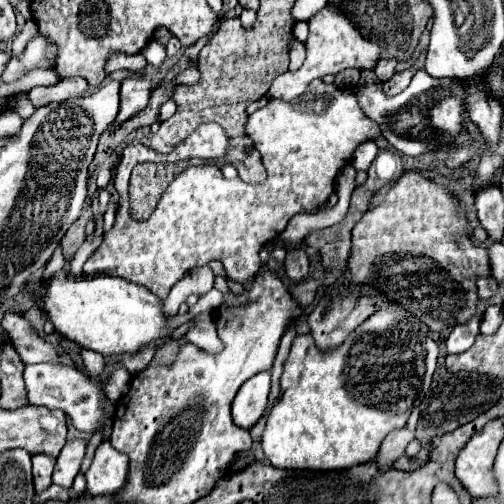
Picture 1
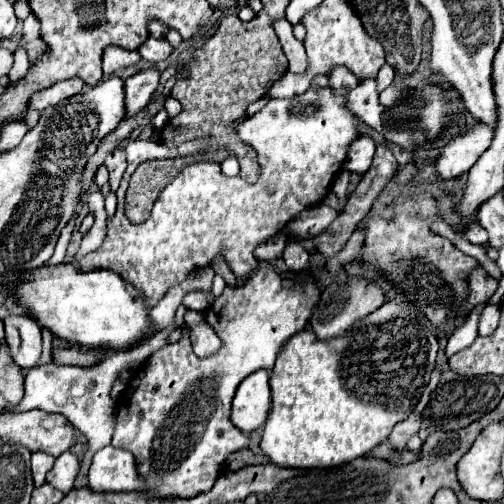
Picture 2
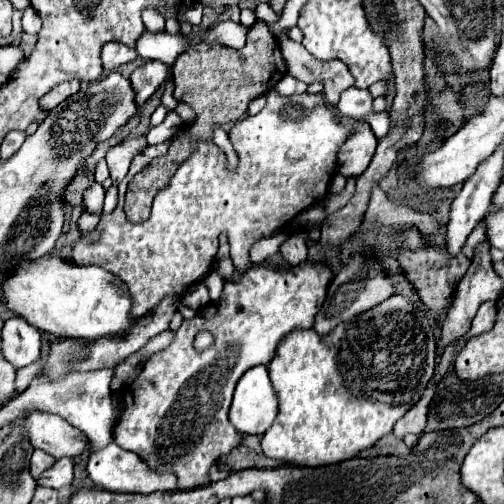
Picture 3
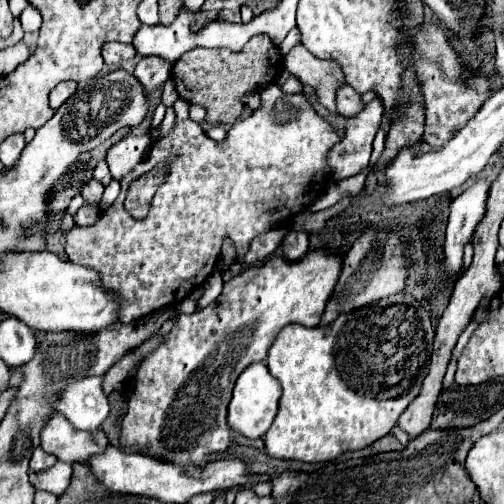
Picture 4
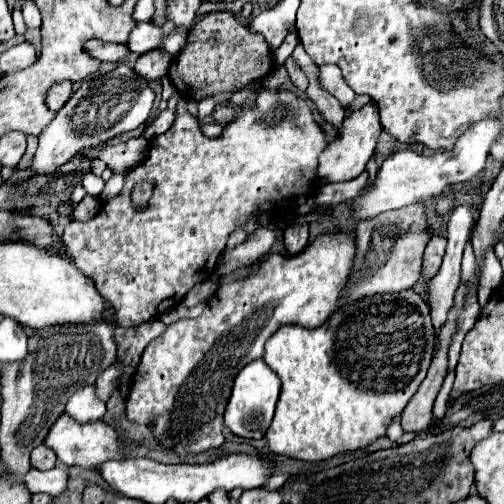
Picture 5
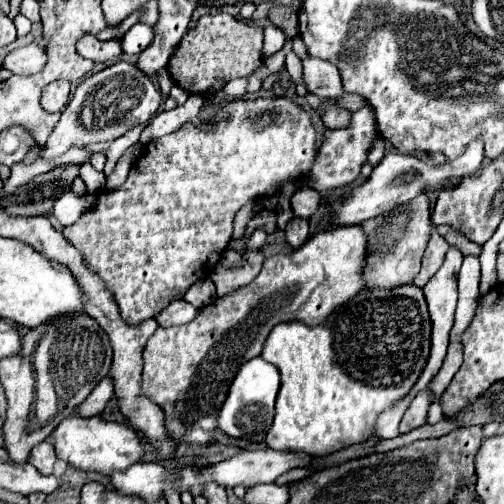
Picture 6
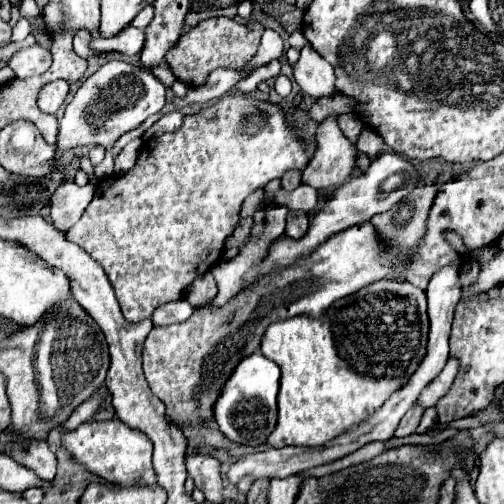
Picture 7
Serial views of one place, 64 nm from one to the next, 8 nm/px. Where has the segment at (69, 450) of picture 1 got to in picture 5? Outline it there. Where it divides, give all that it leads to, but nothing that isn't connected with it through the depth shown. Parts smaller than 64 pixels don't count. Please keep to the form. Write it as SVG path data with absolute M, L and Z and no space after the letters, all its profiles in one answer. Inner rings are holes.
M30 468L28 474L22 478L22 482L24 482L24 486L28 488L30 494L44 492L44 494L50 494L50 496L58 496L66 488L68 472L58 470L58 468L52 468L48 472L40 472L36 468Z

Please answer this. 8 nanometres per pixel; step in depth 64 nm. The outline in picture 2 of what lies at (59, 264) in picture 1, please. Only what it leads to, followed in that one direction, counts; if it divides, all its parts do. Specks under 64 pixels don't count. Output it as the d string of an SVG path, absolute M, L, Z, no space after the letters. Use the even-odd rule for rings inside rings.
M76 215L62 229L62 232L60 233L60 236L58 237L58 241L57 241L54 253L52 257L50 258L50 260L48 261L48 264L50 264L51 266L56 264L61 264L64 262L67 246L70 242L72 233L75 229L75 220L76 220Z

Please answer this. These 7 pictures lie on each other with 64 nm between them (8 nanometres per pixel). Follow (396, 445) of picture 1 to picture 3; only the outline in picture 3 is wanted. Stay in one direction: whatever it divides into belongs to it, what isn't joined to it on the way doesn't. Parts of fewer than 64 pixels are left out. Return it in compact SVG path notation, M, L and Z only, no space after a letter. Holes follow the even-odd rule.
M438 382L428 384L422 398L394 424L394 434L398 438L404 438L406 434L414 434L414 432L424 432L426 420L428 420L428 406L436 394L436 386Z

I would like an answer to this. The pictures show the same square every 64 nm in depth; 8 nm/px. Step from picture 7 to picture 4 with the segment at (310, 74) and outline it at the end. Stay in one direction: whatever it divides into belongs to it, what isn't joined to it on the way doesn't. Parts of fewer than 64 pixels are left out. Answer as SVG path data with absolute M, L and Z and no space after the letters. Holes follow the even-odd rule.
M344 84L336 90L336 102L338 102L338 112L346 118L354 116L356 112L360 112L364 108L364 102L362 102L360 94L348 84Z

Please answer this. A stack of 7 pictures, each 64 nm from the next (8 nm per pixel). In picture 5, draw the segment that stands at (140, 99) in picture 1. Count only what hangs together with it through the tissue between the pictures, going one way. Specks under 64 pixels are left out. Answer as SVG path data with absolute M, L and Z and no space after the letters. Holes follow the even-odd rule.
M150 50L136 60L134 68L136 68L136 72L140 72L140 76L144 76L148 82L152 82L152 80L160 80L162 76L166 76L170 64L172 64L172 56L168 52Z

